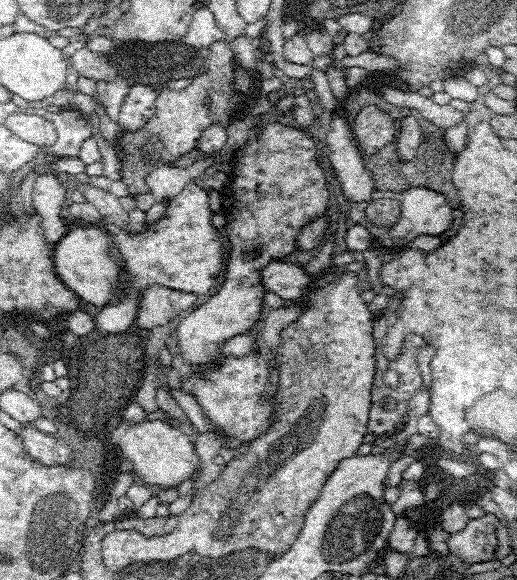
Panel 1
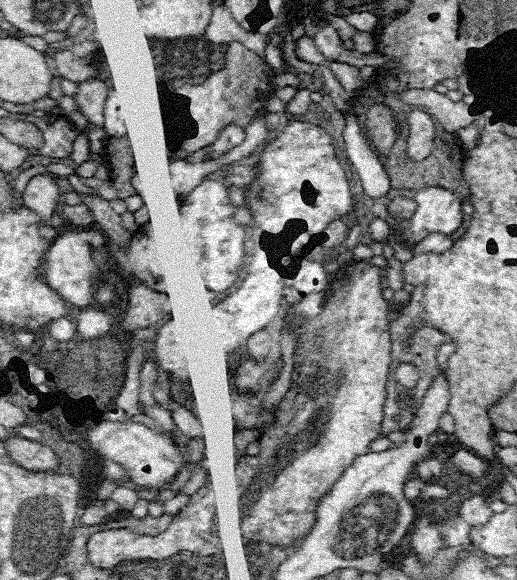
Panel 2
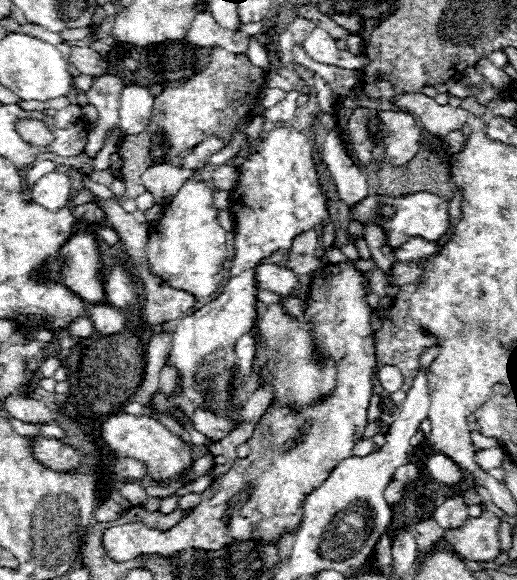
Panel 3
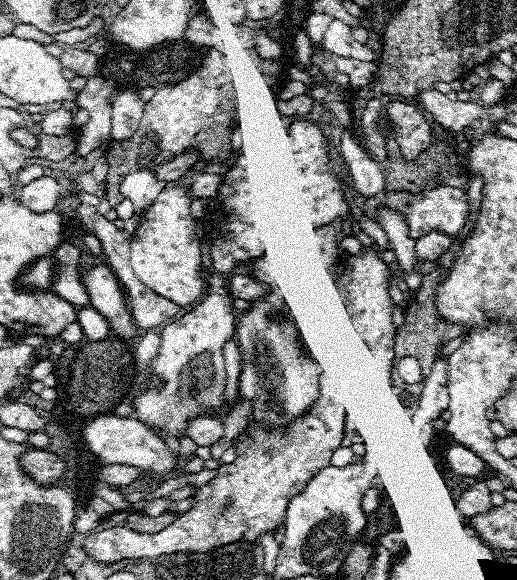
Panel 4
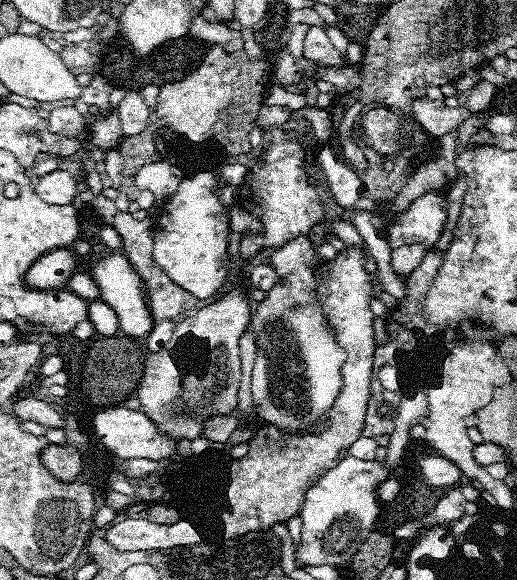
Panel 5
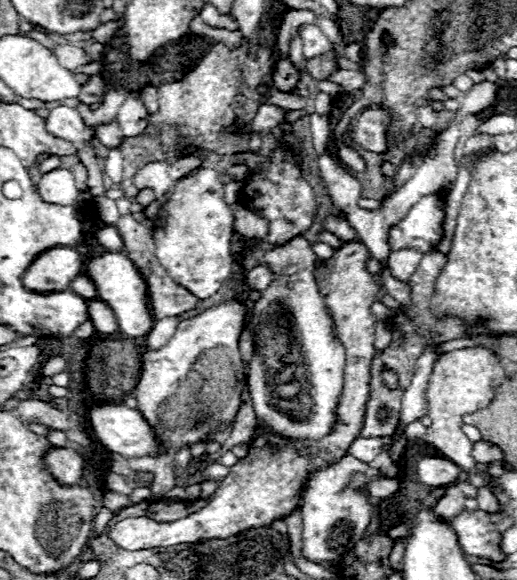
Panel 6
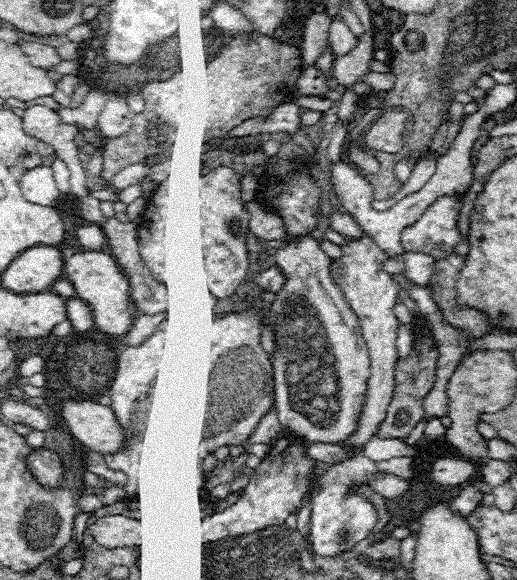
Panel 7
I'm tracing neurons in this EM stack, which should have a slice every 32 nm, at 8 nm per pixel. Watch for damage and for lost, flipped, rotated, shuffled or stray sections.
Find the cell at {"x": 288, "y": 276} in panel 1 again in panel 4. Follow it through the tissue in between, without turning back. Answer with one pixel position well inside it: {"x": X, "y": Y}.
{"x": 241, "y": 286}

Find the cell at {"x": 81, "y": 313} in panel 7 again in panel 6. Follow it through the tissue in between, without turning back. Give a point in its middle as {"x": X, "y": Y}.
{"x": 100, "y": 314}

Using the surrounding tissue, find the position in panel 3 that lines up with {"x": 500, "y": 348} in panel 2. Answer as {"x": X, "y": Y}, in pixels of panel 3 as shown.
{"x": 482, "y": 352}

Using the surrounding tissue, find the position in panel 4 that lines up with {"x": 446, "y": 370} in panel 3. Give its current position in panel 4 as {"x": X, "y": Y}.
{"x": 464, "y": 362}

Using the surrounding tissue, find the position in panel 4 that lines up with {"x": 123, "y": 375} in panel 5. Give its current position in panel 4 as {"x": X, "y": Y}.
{"x": 113, "y": 379}

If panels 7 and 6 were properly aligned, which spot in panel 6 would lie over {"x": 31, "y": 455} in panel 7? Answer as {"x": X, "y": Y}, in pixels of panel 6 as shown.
{"x": 51, "y": 456}

